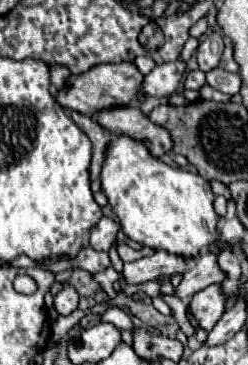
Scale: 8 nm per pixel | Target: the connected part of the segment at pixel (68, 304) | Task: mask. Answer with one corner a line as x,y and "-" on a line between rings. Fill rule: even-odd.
63,286
63,290
55,296
55,310
61,316
69,316
79,304
79,294
75,292
73,286

